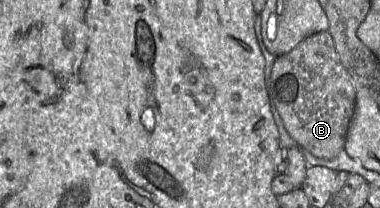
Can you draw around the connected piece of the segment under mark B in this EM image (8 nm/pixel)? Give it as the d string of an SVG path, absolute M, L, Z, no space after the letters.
M329 31L314 33L290 52L278 56L272 66L270 83L283 124L300 148L325 160L335 158L344 150L357 90L340 61Z

